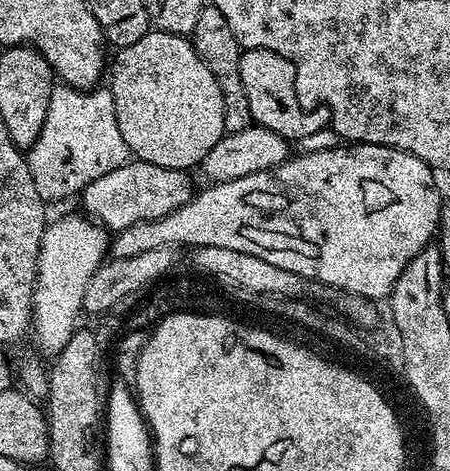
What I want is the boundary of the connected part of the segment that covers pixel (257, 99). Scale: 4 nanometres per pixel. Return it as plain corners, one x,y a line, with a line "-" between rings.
243,50
241,56
241,84
245,84
245,100
249,100
249,112
252,123
256,126
264,126
272,132
288,140
300,140
310,136
319,129
325,129
331,121
331,110
322,104
315,104
312,110
306,110
299,103
301,91
295,84
295,66
285,56
281,56
272,50

